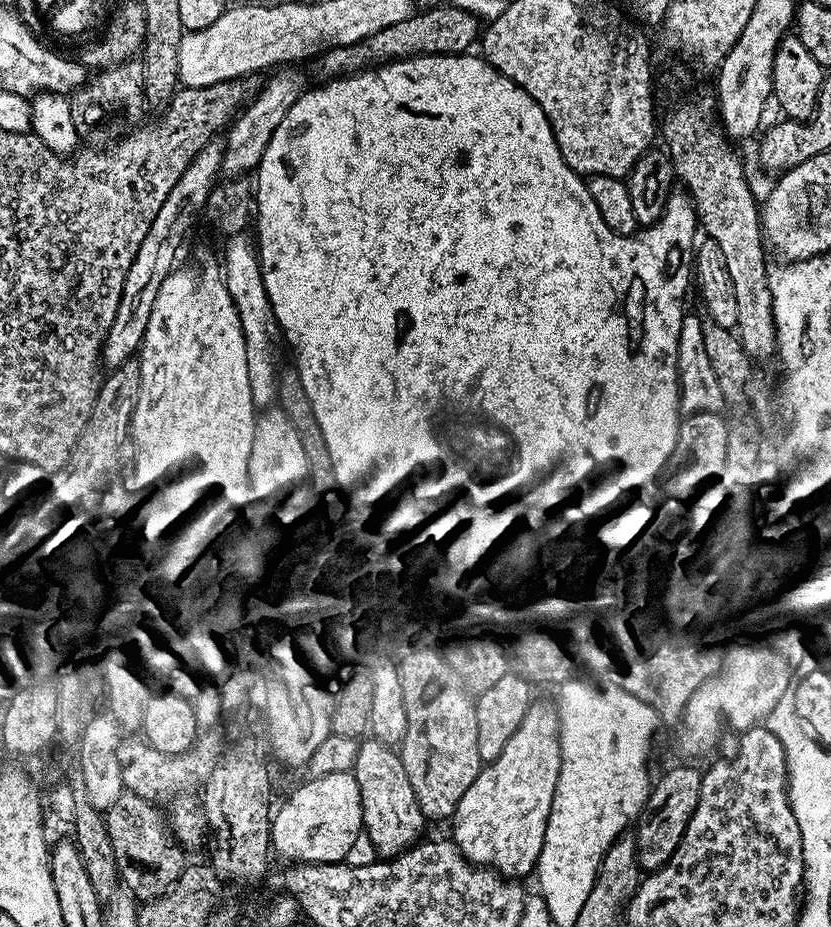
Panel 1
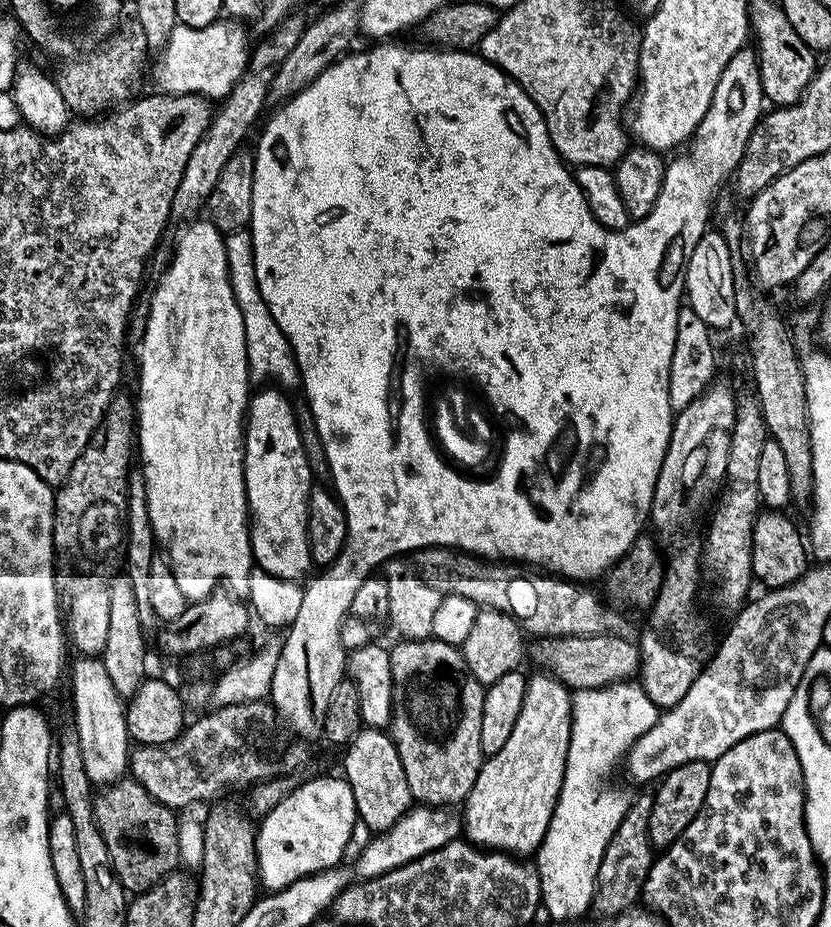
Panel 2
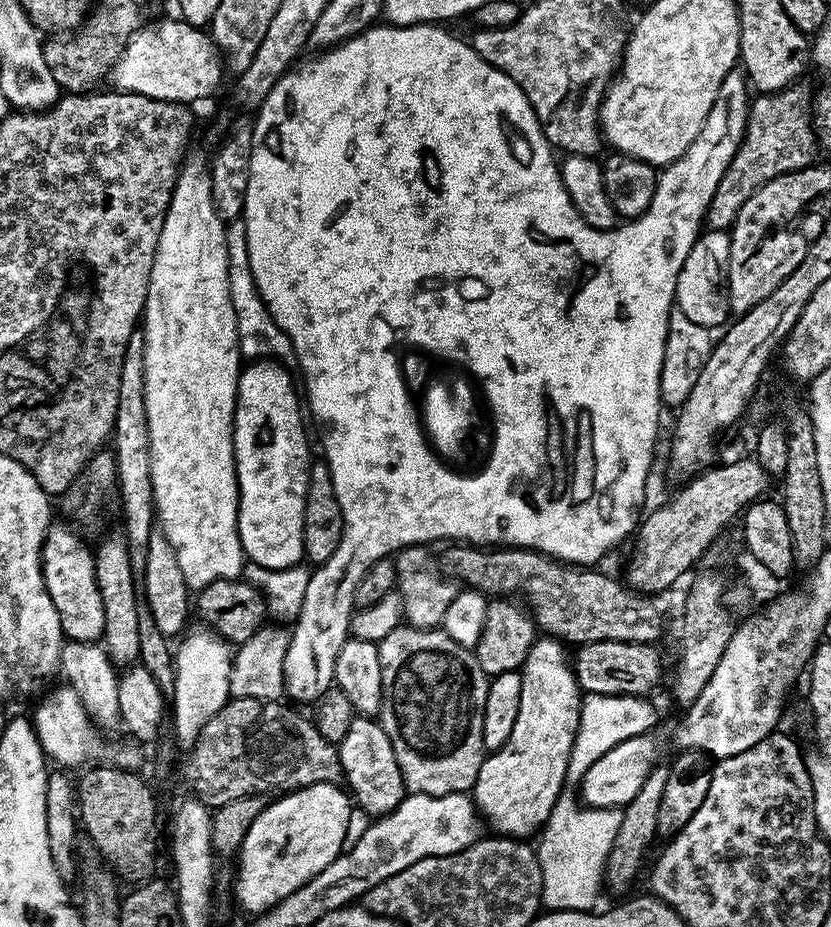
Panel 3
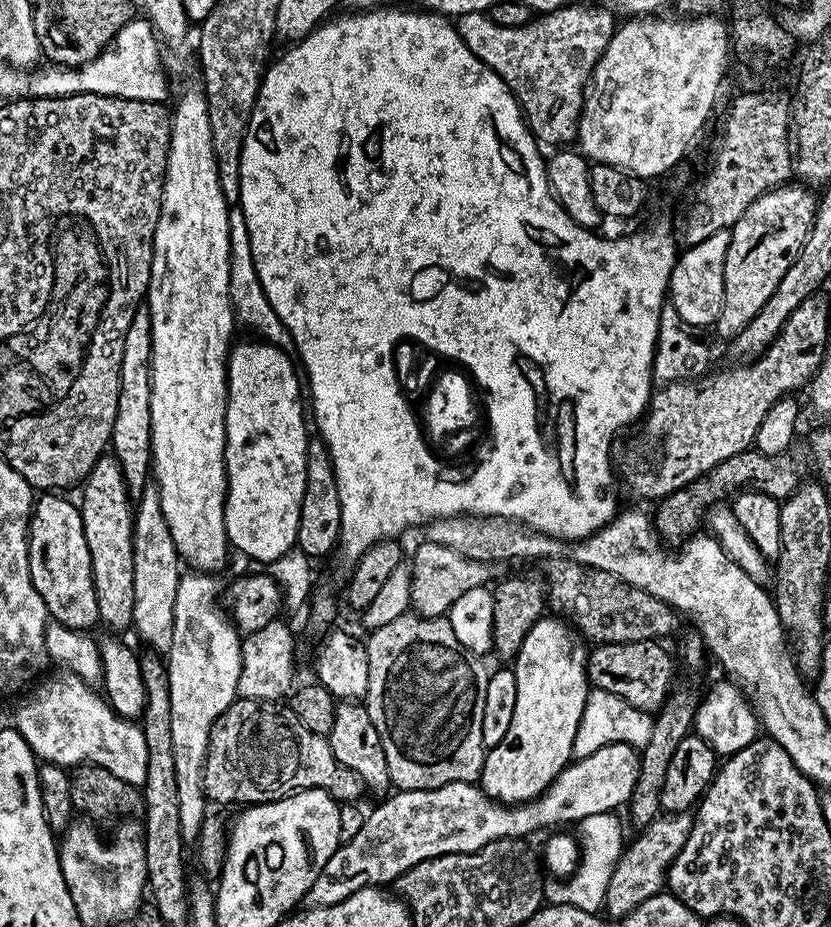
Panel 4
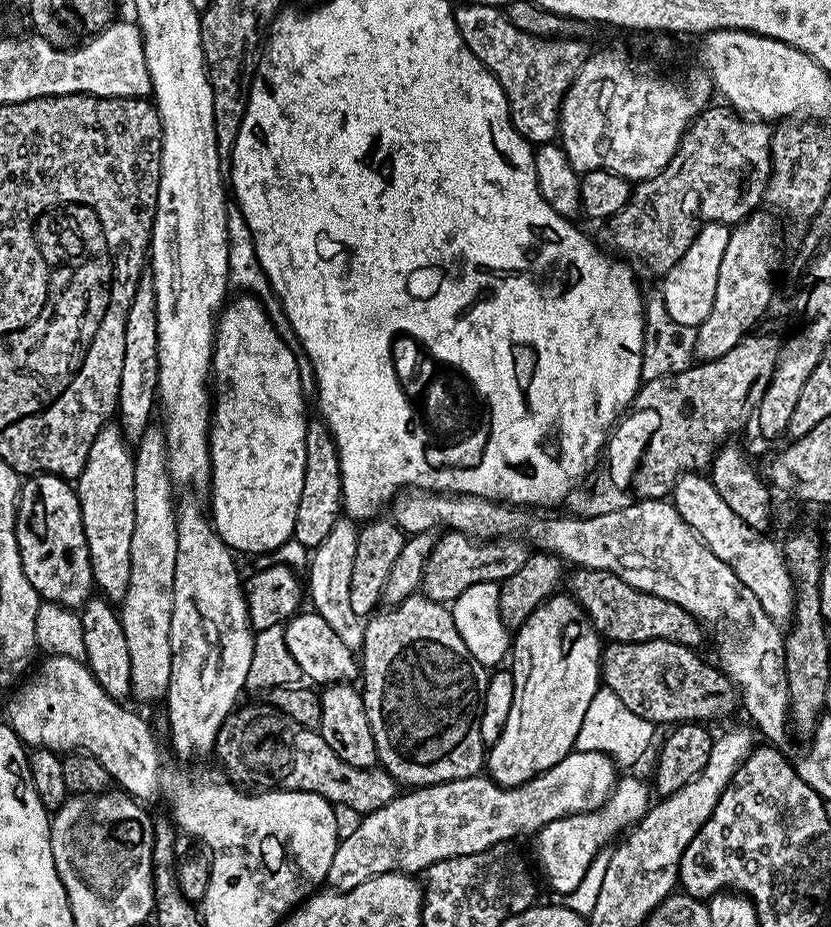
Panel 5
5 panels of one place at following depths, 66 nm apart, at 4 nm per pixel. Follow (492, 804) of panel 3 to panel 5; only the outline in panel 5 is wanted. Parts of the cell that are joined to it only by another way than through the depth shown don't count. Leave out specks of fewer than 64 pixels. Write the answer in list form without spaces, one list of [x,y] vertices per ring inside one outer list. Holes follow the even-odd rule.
[[[557,594],[549,600],[543,600],[538,606],[538,610],[534,610],[534,614],[530,614],[530,618],[526,618],[526,622],[522,622],[522,626],[515,629],[514,639],[510,644],[510,664],[512,660],[510,671],[514,678],[514,706],[510,706],[510,718],[506,718],[506,730],[502,730],[502,738],[498,738],[498,742],[491,744],[486,752],[486,772],[494,783],[500,784],[503,788],[513,788],[519,784],[524,784],[526,781],[539,776],[540,773],[550,770],[550,766],[562,762],[562,758],[566,758],[569,752],[576,748],[578,730],[582,730],[582,718],[586,718],[586,710],[590,706],[594,694],[602,687],[600,678],[601,651],[602,637],[600,633],[593,628],[588,620],[588,615],[580,609],[580,605],[568,594]]]

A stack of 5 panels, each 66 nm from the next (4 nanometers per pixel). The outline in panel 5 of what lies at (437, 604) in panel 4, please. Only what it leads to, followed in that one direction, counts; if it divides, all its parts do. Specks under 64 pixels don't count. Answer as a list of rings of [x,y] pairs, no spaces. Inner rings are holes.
[[[445,531],[437,539],[434,550],[430,550],[430,558],[424,567],[423,595],[438,604],[451,605],[478,582],[499,582],[510,578],[514,570],[522,570],[529,554],[529,549],[516,538],[477,542],[464,532]]]

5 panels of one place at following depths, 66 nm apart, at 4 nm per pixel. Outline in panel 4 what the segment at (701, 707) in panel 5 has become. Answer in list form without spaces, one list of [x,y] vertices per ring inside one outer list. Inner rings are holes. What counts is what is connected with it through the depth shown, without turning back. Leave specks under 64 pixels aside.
[[[654,640],[629,644],[598,644],[588,653],[588,682],[592,688],[601,688],[621,696],[630,706],[649,714],[661,710],[674,688],[672,683],[672,656],[663,643]]]

